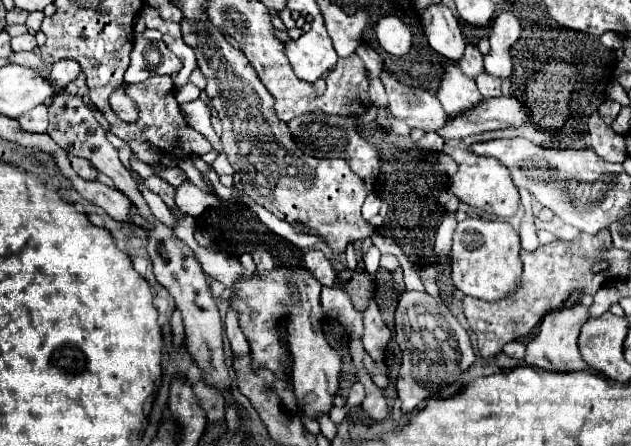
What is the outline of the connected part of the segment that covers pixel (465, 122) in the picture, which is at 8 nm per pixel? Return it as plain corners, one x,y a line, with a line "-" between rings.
503,95
495,99
485,99
475,113
467,113
467,117
455,117
447,121
443,129
437,133
441,137
461,139
467,135
477,135
485,131
497,131
507,127
523,127
529,123
529,109
515,99
513,95

